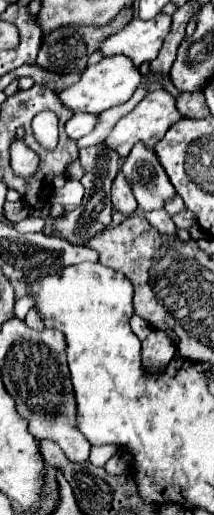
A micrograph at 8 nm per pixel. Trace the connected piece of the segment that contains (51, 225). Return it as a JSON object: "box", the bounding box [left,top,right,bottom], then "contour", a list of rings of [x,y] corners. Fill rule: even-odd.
{"box":[30,145,118,245],"contour":[[[94,145],[94,147],[86,147],[80,151],[80,163],[82,167],[86,169],[86,175],[82,177],[82,185],[86,189],[86,195],[82,199],[82,205],[78,207],[78,211],[70,211],[70,213],[64,213],[62,217],[58,219],[52,219],[48,209],[40,211],[40,207],[32,207],[30,215],[36,215],[36,217],[42,217],[46,221],[44,225],[44,235],[48,237],[60,237],[68,243],[74,243],[74,245],[86,245],[88,239],[92,239],[92,235],[98,235],[100,231],[104,231],[110,223],[112,223],[112,203],[110,203],[110,185],[118,173],[118,153],[108,149],[106,145]]]}

